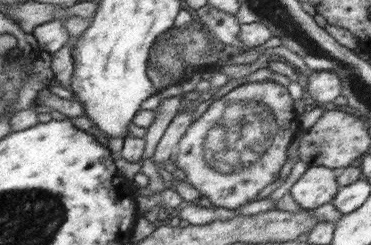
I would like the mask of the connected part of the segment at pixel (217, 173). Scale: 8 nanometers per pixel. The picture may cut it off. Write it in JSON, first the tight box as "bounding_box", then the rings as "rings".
{"bounding_box":[173,81,301,211],"rings":[[[256,81],[243,83],[231,91],[212,100],[207,109],[200,114],[200,117],[184,132],[180,140],[176,143],[176,159],[173,162],[177,168],[184,172],[188,183],[190,183],[200,194],[208,197],[214,207],[222,207],[231,211],[252,202],[256,194],[268,186],[274,180],[280,180],[280,172],[284,168],[280,166],[256,166],[264,156],[272,164],[288,164],[286,158],[286,148],[293,139],[294,134],[301,132],[298,129],[298,120],[292,108],[292,100],[286,94],[286,87],[274,81]]]}

